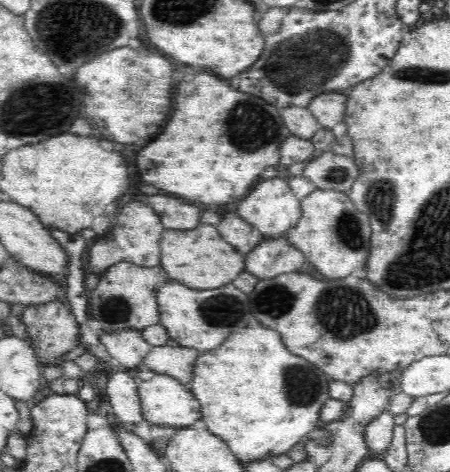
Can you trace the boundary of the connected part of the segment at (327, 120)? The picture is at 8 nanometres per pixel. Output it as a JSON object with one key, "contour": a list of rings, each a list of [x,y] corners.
{"contour":[[[322,92],[308,101],[307,107],[322,127],[332,129],[343,121],[345,97],[345,92]]]}

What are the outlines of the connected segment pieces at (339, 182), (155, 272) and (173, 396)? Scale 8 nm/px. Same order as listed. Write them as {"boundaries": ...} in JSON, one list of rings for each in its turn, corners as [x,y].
{"boundaries":[[[[324,151],[306,162],[301,175],[312,180],[316,188],[346,192],[359,172],[355,156]]],[[[122,259],[107,266],[97,277],[94,290],[88,291],[92,310],[90,316],[98,322],[104,322],[103,331],[134,329],[141,332],[141,328],[159,322],[155,292],[168,280],[167,272],[160,265],[148,267]]],[[[154,374],[149,380],[138,380],[137,393],[139,412],[150,425],[180,429],[200,422],[199,404],[175,378]]]]}

